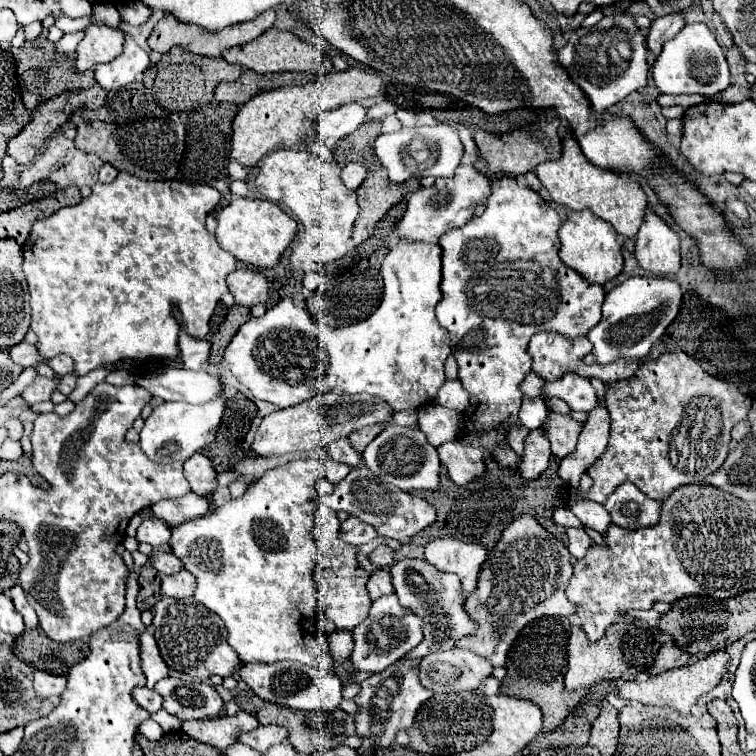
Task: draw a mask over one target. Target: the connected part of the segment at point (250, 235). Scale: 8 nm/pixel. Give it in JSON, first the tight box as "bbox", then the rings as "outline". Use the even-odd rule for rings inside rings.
{"bbox":[216,198,296,268],"outline":[[[232,198],[228,206],[222,206],[216,214],[216,238],[218,244],[234,254],[238,260],[260,268],[272,268],[280,254],[288,248],[292,238],[296,236],[296,222],[276,204],[268,200],[250,200],[250,198]]]}

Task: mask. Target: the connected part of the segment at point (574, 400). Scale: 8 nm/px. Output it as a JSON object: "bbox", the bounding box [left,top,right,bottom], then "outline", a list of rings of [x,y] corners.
{"bbox":[546,372,596,410],"outline":[[[566,372],[556,382],[546,384],[546,394],[552,398],[564,400],[572,410],[586,410],[596,406],[596,390],[590,384],[590,378],[580,376],[576,372]]]}

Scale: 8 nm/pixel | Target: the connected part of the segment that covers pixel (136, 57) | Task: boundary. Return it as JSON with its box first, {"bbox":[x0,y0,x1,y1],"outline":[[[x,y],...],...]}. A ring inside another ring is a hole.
{"bbox":[94,36,150,90],"outline":[[[126,36],[124,52],[108,64],[98,64],[94,72],[98,84],[104,90],[116,90],[134,82],[136,74],[144,72],[148,64],[150,64],[148,54],[132,40],[132,36]]]}

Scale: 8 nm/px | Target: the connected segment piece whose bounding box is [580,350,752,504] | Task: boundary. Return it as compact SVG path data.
M682 350L664 352L658 358L644 358L630 378L612 384L610 394L606 394L606 406L612 418L610 442L606 452L588 472L588 476L594 480L594 486L590 492L580 492L582 498L590 498L600 504L604 504L604 500L622 482L632 482L646 496L664 500L674 488L690 482L700 482L714 474L722 468L728 456L732 426L740 420L746 420L752 408L748 398L740 392L738 384L704 372L696 360Z

